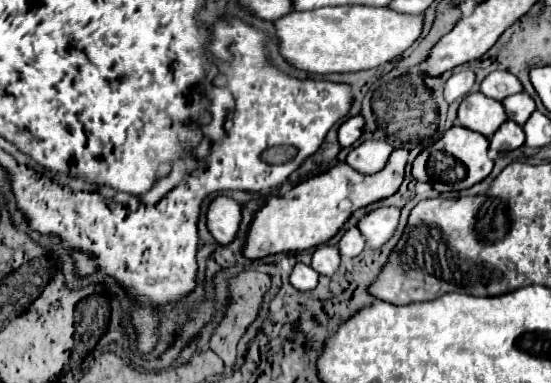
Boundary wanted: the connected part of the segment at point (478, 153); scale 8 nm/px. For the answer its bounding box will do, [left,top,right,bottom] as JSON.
[412,126,494,192]

